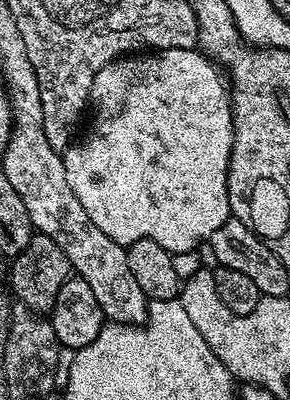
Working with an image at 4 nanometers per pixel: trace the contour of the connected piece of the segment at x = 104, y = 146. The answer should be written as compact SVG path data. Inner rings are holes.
M159 49L151 53L140 53L137 59L132 57L121 57L113 59L94 77L94 85L90 89L88 98L90 100L90 119L92 115L92 132L84 140L73 142L63 152L66 179L69 181L70 189L74 196L86 209L86 214L106 237L110 237L115 243L125 245L150 238L156 241L162 249L173 256L179 257L187 251L195 249L199 243L207 244L212 234L218 230L223 223L230 218L228 209L228 166L230 165L230 153L234 145L234 121L232 120L232 93L229 80L225 72L217 64L213 63L203 51L199 49Z

